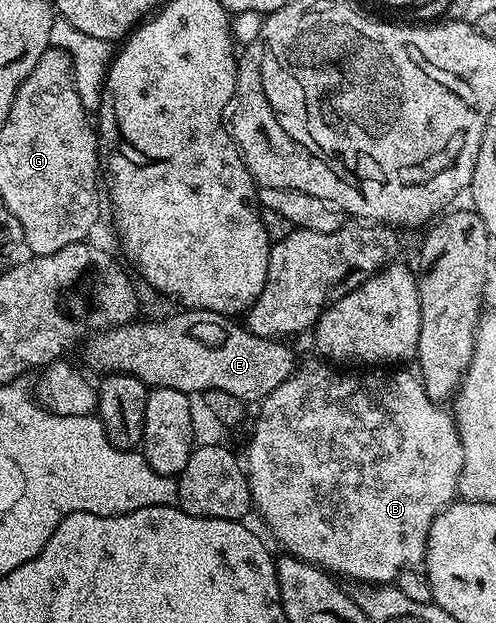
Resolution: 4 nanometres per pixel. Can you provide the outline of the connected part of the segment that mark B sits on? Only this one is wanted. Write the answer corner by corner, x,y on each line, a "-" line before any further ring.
315,358
316,360
301,361
300,367
288,377
284,382
280,382
280,386
276,386
276,390
272,390
272,394
268,394
266,399
261,401
258,412
258,421
254,424
254,433
250,436
250,445
246,448
246,456
244,455
244,467
246,470
246,478
250,481
250,499
256,512
262,515
264,523
270,527
270,532
283,544
285,551
289,555
306,560
310,564
316,564
319,568
331,573
337,574
339,577
351,576
354,582
361,582
366,586
390,586
397,581
398,575
402,569
411,566
418,566
425,561
426,558
426,543
428,542
428,534
432,530
432,522
438,517
440,512
443,512
449,504
453,504
458,496
458,479
460,478
460,470
464,466
464,450
462,443
458,437
458,425
454,423
454,417
449,411
446,412
441,403
436,402
432,398
428,398
425,386
422,385
421,379
413,371
396,372
400,370
368,370
372,372
337,372
337,367
331,366
325,359

